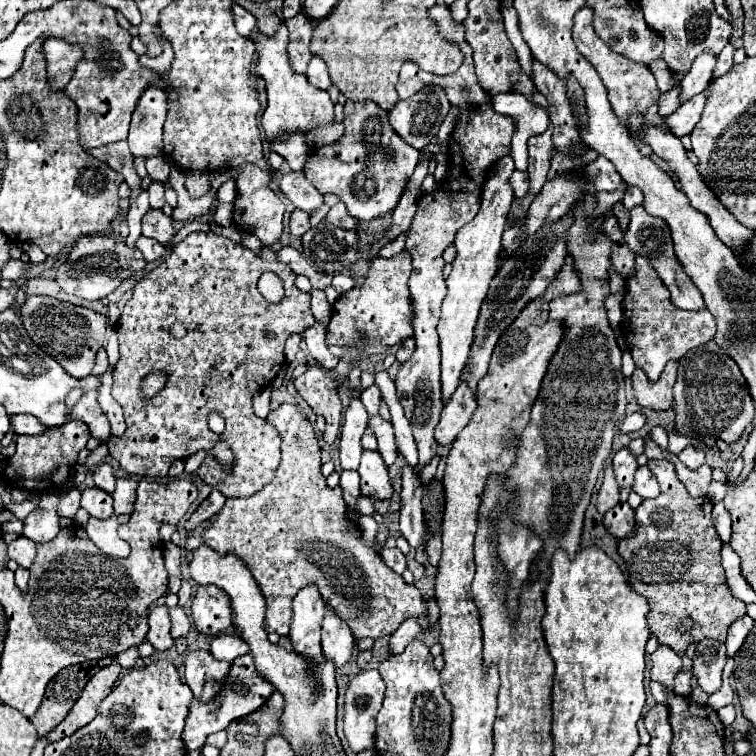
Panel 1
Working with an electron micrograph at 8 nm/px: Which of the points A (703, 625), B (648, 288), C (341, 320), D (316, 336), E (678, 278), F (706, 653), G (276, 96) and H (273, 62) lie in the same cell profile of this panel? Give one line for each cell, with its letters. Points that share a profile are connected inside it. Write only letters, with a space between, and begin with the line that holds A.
A
B
C
D
E
F
G H

